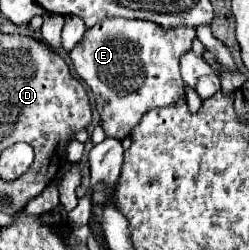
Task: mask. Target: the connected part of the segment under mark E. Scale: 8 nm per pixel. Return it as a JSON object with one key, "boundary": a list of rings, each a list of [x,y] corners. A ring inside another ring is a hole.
{"boundary":[[[123,18],[105,20],[85,32],[83,40],[71,50],[71,60],[77,74],[93,90],[101,126],[107,136],[125,140],[143,114],[169,106],[185,96],[179,60],[191,50],[195,38],[195,28],[179,26],[177,30],[165,30],[155,22]]]}

